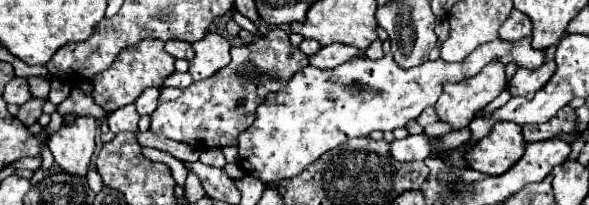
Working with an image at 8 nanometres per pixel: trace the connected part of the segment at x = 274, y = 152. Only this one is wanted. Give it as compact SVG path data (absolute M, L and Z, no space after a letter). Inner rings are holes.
M525 38L521 42L505 44L503 40L493 40L489 44L479 46L463 64L447 64L441 60L435 62L423 62L421 66L415 66L413 70L401 70L393 58L391 58L391 43L383 42L384 55L381 60L369 60L369 58L355 58L349 62L343 62L337 68L331 70L319 70L313 66L305 66L293 78L285 84L285 90L271 92L261 106L257 108L255 122L239 134L239 164L245 170L245 174L255 176L263 184L273 184L285 178L293 178L299 172L303 172L309 164L313 164L321 154L325 154L331 148L337 148L339 144L351 140L351 138L363 138L369 136L373 130L395 130L407 126L411 120L415 120L425 108L433 106L437 98L441 96L445 82L461 82L473 74L477 74L485 64L489 64L493 58L499 58L503 64L515 62L523 68L539 68L545 62L545 52L535 50L531 46L531 38Z

